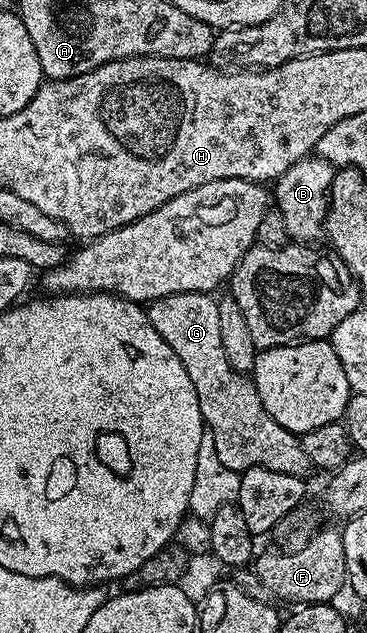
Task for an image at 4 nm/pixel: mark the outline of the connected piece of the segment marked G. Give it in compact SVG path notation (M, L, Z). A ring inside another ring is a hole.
M173 294L149 303L148 313L152 328L180 356L184 372L196 388L196 400L200 400L200 412L205 429L216 444L216 456L224 468L236 471L248 468L268 468L285 474L305 475L308 463L299 435L276 424L264 408L253 381L245 373L238 373L228 364L220 341L220 312L218 303L210 294Z

